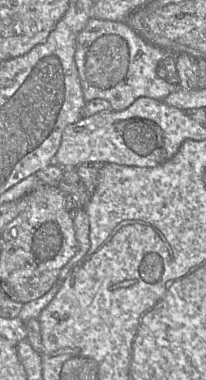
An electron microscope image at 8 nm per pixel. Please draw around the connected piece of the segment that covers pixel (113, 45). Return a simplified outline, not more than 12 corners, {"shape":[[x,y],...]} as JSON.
{"shape":[[90,18],[74,55],[85,101],[114,111],[178,88],[127,23]]}

